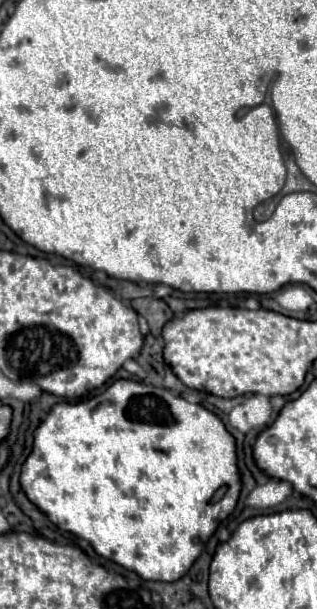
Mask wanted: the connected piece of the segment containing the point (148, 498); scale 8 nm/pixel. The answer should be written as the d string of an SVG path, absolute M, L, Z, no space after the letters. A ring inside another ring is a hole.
M117 380L105 392L101 392L89 400L81 400L75 404L59 402L51 408L47 418L35 430L35 444L33 444L31 456L23 464L21 486L27 494L27 498L41 512L45 512L55 526L91 542L91 546L95 548L95 552L99 556L109 558L115 564L137 572L143 580L175 582L181 576L185 576L189 572L189 568L193 566L193 562L201 556L207 540L215 534L219 522L225 520L235 510L239 494L241 494L241 472L237 466L235 438L227 432L227 428L219 420L219 416L215 416L213 412L209 412L207 408L203 408L199 404L189 404L185 398L173 394L171 390L167 390L163 386L151 386L151 384L143 384L143 382L135 382L135 380ZM221 488L223 488L223 496L215 498L217 490L221 490Z

